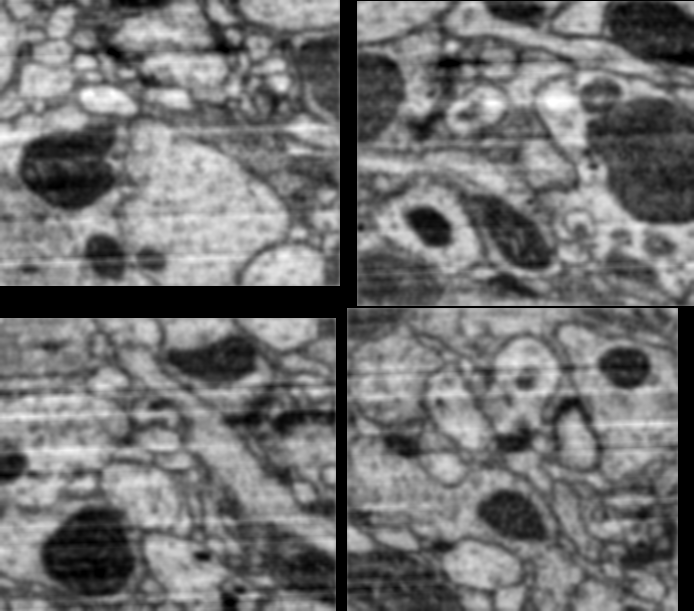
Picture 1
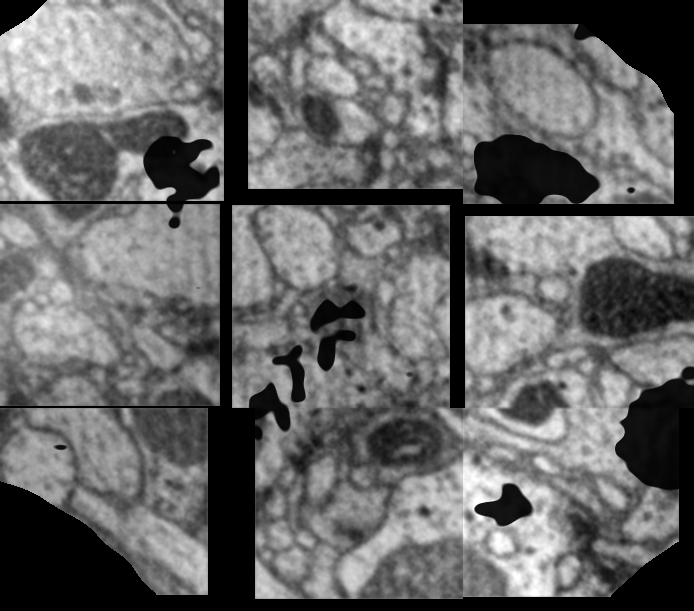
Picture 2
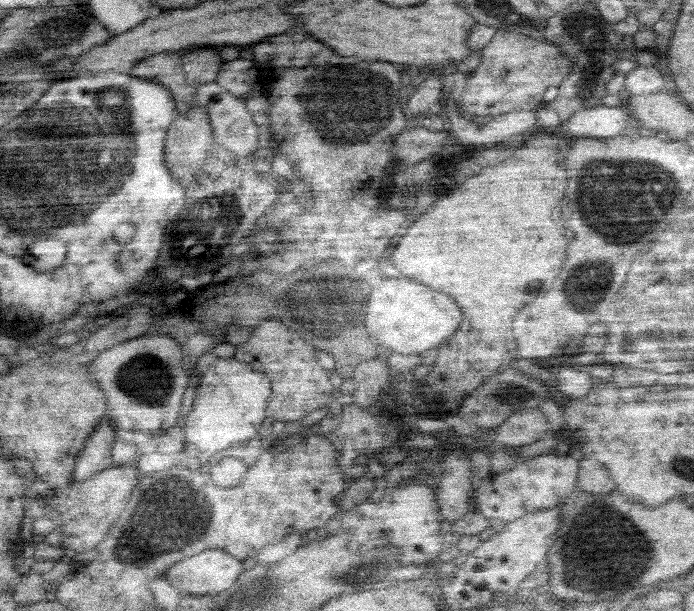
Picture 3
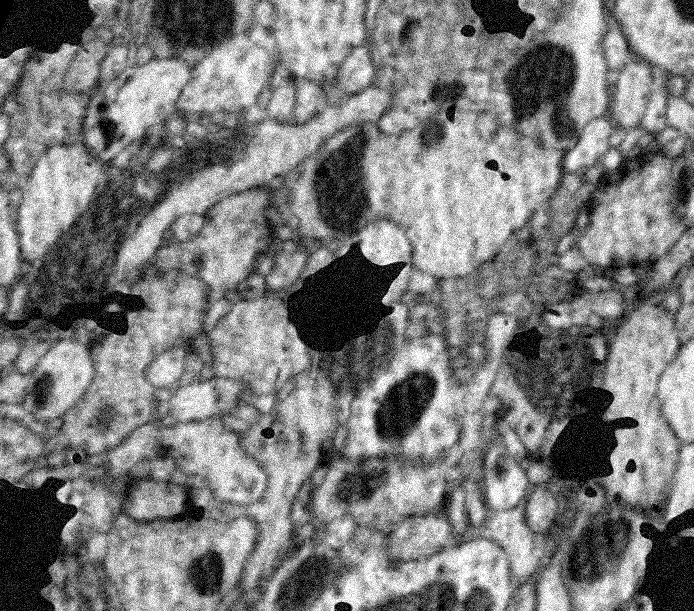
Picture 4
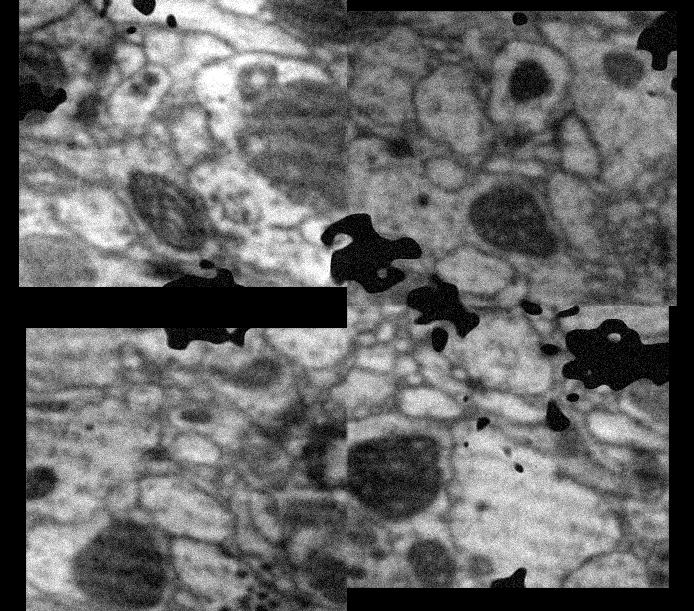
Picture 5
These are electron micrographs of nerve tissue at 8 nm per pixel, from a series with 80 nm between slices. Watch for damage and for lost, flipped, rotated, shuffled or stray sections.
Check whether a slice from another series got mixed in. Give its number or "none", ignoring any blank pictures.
none

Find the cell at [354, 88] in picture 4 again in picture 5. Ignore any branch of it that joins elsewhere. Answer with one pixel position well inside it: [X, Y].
[147, 398]

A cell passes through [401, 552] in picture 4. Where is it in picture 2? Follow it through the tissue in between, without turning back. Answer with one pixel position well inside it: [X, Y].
[349, 518]

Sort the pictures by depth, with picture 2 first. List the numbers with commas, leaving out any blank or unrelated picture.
2, 3, 5, 1, 4

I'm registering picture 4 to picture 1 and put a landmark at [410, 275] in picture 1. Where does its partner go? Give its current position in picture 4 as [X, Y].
[362, 365]

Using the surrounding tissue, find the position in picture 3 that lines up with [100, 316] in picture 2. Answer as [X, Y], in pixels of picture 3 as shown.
[497, 126]

